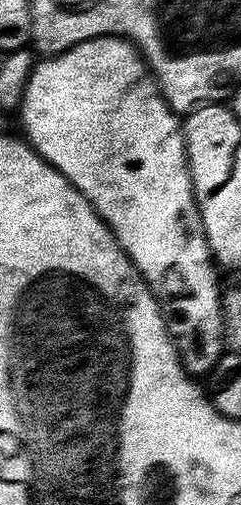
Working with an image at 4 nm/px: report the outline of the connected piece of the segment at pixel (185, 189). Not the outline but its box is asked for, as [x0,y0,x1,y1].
[17,36,225,378]

